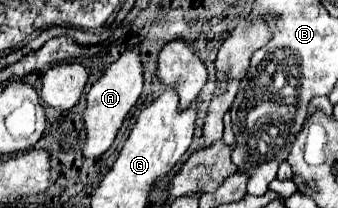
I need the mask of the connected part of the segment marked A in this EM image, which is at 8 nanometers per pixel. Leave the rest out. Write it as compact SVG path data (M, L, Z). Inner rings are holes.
M132 47L126 53L122 53L122 57L114 65L110 65L106 69L106 73L90 87L90 91L86 95L86 109L82 113L84 131L86 131L86 143L82 147L82 155L86 159L88 157L96 159L110 149L128 111L136 105L136 101L142 93L142 85L144 85L144 77L142 77L140 51L138 51L138 47Z

